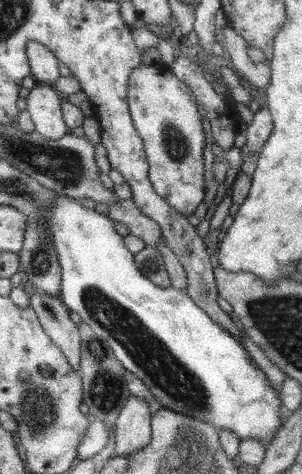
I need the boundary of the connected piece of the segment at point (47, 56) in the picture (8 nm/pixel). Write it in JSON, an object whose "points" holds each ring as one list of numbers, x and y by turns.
{"points":[[28,41,26,54,30,65,31,76,38,81,53,83,59,76,57,56,42,43]]}

